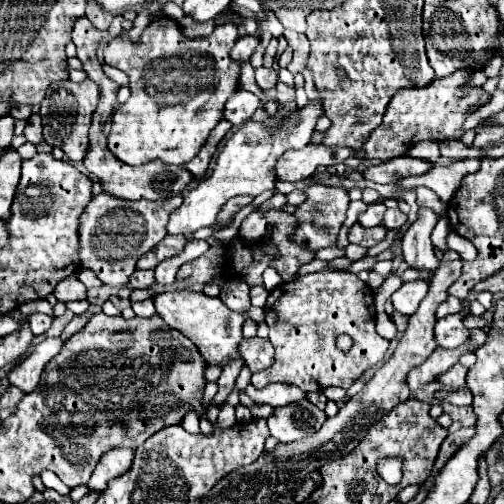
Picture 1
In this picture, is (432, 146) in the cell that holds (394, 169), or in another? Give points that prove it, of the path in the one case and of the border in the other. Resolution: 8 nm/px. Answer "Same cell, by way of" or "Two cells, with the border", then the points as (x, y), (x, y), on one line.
Two cells, with the border (406, 153), (412, 155), (412, 157), (419, 157), (420, 159), (427, 159), (428, 161), (435, 162)

